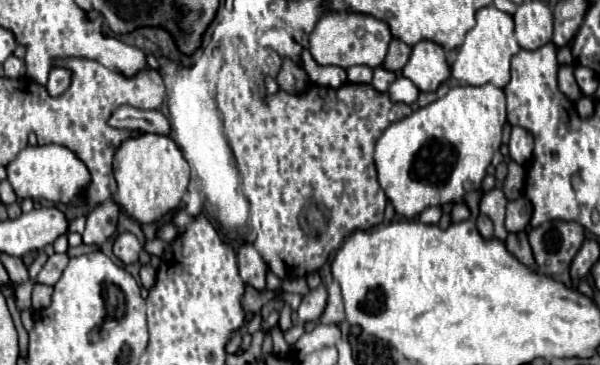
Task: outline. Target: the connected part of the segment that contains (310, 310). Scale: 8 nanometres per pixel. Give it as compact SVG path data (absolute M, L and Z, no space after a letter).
M318 287L318 289L306 293L304 299L302 299L302 303L300 303L300 307L298 307L298 311L296 311L298 313L298 319L302 323L316 321L322 315L322 311L324 311L326 297L328 297L328 293L326 293L324 287Z

